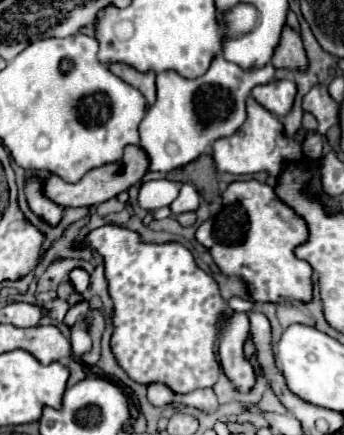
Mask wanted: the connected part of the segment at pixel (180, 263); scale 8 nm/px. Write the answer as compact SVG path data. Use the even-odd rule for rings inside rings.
M102 225L90 231L74 247L98 251L104 259L104 275L114 305L114 329L110 347L116 363L128 373L128 377L142 385L164 383L180 395L192 393L194 389L214 387L214 383L218 381L216 341L218 335L224 331L224 321L228 319L228 303L222 299L214 277L204 273L194 263L192 253L178 241L144 243L136 231L120 225ZM216 319L222 319L222 325L218 329L214 329Z

